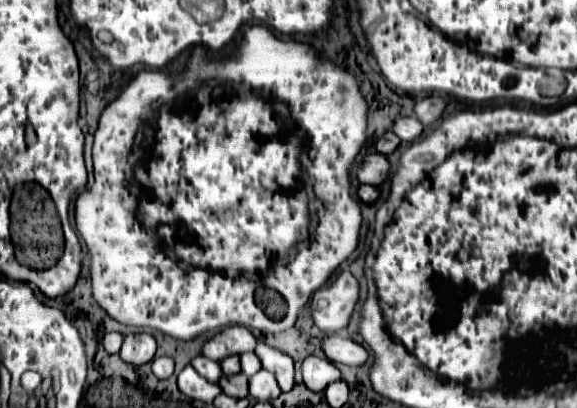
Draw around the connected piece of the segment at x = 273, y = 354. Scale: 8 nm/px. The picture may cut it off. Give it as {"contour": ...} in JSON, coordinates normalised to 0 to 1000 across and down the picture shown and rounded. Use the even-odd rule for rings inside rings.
{"contour":[[[456,836],[445,841],[442,865],[452,880],[456,904],[470,909],[480,924],[487,958],[501,958],[508,949],[508,880],[497,865],[484,860],[477,850],[466,850]]]}

